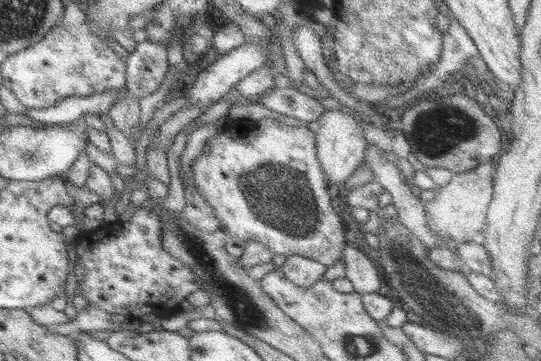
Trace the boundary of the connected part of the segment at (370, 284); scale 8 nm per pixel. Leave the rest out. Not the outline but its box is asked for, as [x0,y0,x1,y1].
[339,243,380,294]

